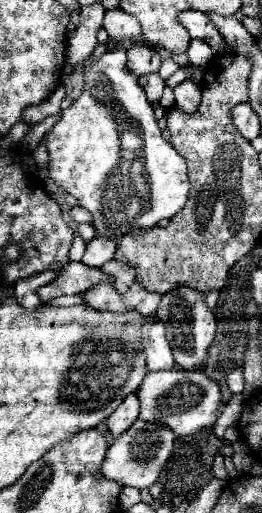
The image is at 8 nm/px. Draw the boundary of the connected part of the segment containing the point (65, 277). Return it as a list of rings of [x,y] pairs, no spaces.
[[[69,263],[65,271],[49,285],[43,285],[37,293],[43,303],[61,297],[61,295],[73,295],[73,293],[85,293],[91,287],[95,287],[101,281],[107,281],[107,273],[95,267],[87,267],[83,263]]]

